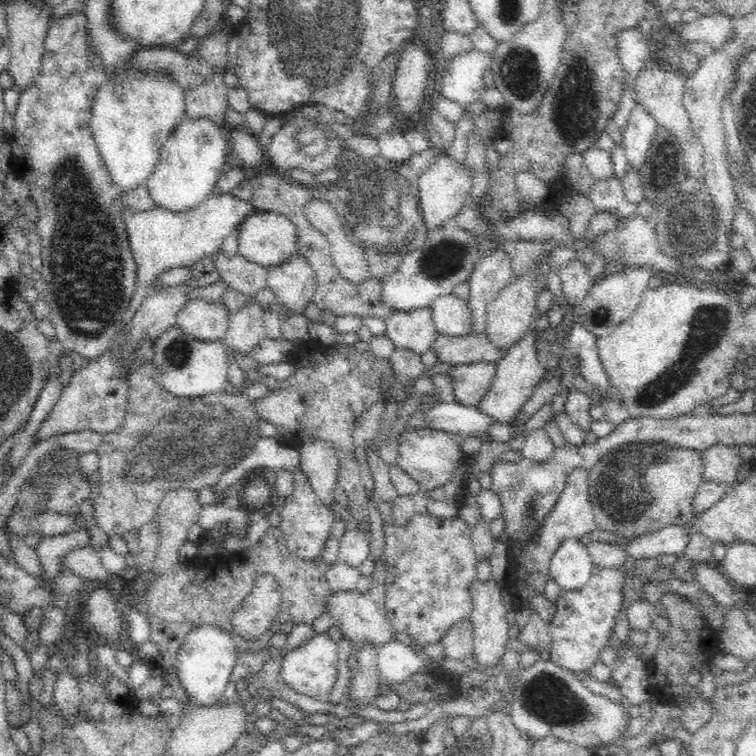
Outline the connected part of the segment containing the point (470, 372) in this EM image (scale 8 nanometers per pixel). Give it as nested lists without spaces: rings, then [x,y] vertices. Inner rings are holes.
[[[464,364],[455,366],[449,375],[453,378],[458,402],[467,407],[477,407],[491,387],[496,376],[496,366]]]

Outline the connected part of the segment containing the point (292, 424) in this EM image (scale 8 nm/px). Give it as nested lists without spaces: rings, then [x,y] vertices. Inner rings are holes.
[[[309,340],[308,342],[303,342],[303,343],[300,343],[300,344],[296,344],[296,346],[293,348],[293,350],[291,351],[291,354],[290,354],[290,360],[289,360],[290,364],[292,364],[292,374],[290,374],[289,377],[285,378],[284,380],[280,380],[278,382],[278,389],[277,390],[268,390],[268,394],[266,394],[266,396],[264,396],[264,398],[261,398],[260,400],[257,400],[257,401],[254,401],[252,402],[253,405],[254,405],[254,408],[256,409],[256,412],[258,413],[258,416],[260,418],[260,420],[263,422],[270,422],[270,424],[274,425],[275,428],[276,428],[276,432],[274,434],[274,436],[272,437],[276,437],[276,439],[284,439],[284,442],[286,442],[286,444],[288,444],[290,447],[298,450],[299,450],[306,444],[306,443],[309,443],[310,441],[313,441],[314,439],[318,439],[320,441],[324,441],[326,443],[328,443],[328,445],[330,445],[330,448],[334,449],[334,452],[336,453],[336,456],[337,456],[337,460],[341,463],[343,462],[344,463],[344,466],[342,466],[342,468],[348,468],[348,472],[346,473],[341,473],[340,474],[340,485],[342,486],[342,488],[344,488],[346,491],[347,491],[347,494],[348,494],[348,498],[350,498],[350,504],[352,504],[352,506],[358,506],[358,510],[364,510],[364,515],[363,516],[366,516],[366,518],[362,518],[362,521],[363,522],[366,522],[366,519],[367,519],[367,515],[366,515],[366,500],[368,500],[368,498],[366,498],[366,496],[368,497],[369,495],[367,494],[367,491],[366,491],[366,486],[365,484],[363,483],[363,478],[359,475],[359,472],[358,472],[358,463],[356,462],[356,457],[355,457],[355,454],[354,454],[354,441],[353,441],[353,428],[355,427],[355,424],[356,424],[356,420],[358,420],[358,418],[360,418],[360,416],[362,416],[363,412],[366,412],[366,410],[368,410],[372,405],[375,405],[376,403],[382,403],[382,405],[384,405],[384,408],[385,406],[388,404],[388,403],[392,403],[392,405],[396,405],[396,411],[399,410],[399,409],[402,409],[403,406],[404,406],[404,403],[410,399],[411,397],[411,393],[412,393],[412,387],[414,385],[414,381],[410,380],[410,382],[401,382],[401,380],[399,380],[399,378],[397,378],[397,376],[395,376],[395,372],[393,371],[395,368],[393,368],[393,365],[392,365],[392,362],[390,359],[387,359],[387,360],[377,360],[377,359],[374,359],[374,357],[372,357],[372,352],[370,352],[370,348],[369,348],[369,344],[366,343],[366,342],[362,342],[362,341],[359,341],[358,343],[356,343],[356,345],[354,346],[351,346],[351,345],[348,345],[348,344],[344,344],[344,343],[340,343],[338,347],[327,347],[327,346],[324,346],[322,345],[320,342],[318,342],[317,340]],[[387,383],[390,383],[390,389],[391,389],[391,392],[388,393],[386,390],[383,390],[381,388],[382,385],[384,384],[387,384]]]

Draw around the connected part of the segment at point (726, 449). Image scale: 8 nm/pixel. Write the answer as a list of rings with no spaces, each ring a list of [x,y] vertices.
[[[714,444],[710,448],[702,451],[702,478],[708,482],[716,482],[718,484],[724,484],[728,482],[733,482],[736,473],[745,465],[747,462],[744,460],[740,453],[738,453],[738,448],[740,445],[736,444]]]

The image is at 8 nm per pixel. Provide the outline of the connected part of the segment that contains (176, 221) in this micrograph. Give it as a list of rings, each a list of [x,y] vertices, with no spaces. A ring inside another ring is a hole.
[[[213,193],[194,209],[178,213],[161,207],[142,214],[133,214],[127,208],[123,210],[122,217],[130,238],[129,246],[138,265],[137,288],[129,302],[131,315],[135,315],[144,304],[147,289],[157,282],[160,275],[172,268],[196,265],[204,256],[218,253],[226,238],[229,238],[248,216],[257,212],[250,202],[242,201],[232,193]]]

